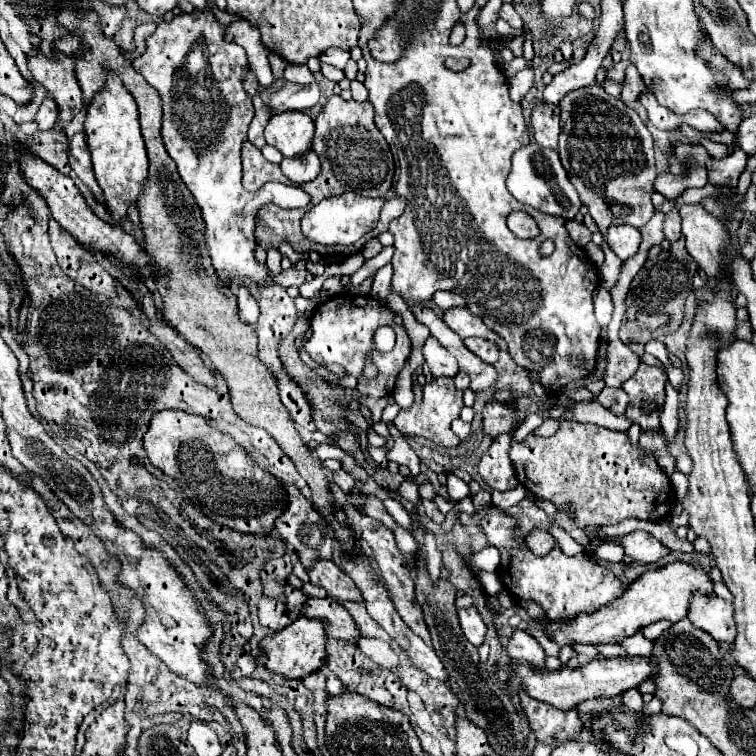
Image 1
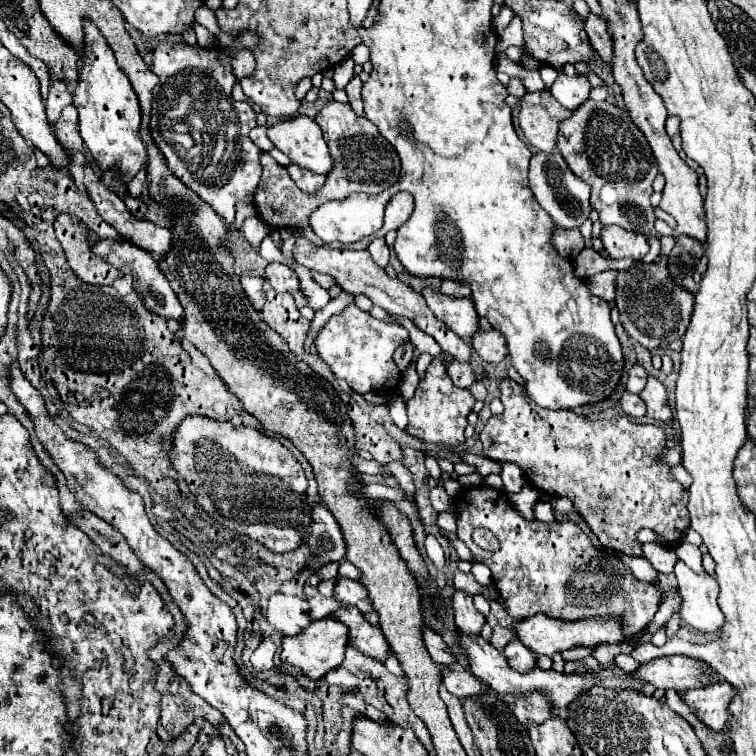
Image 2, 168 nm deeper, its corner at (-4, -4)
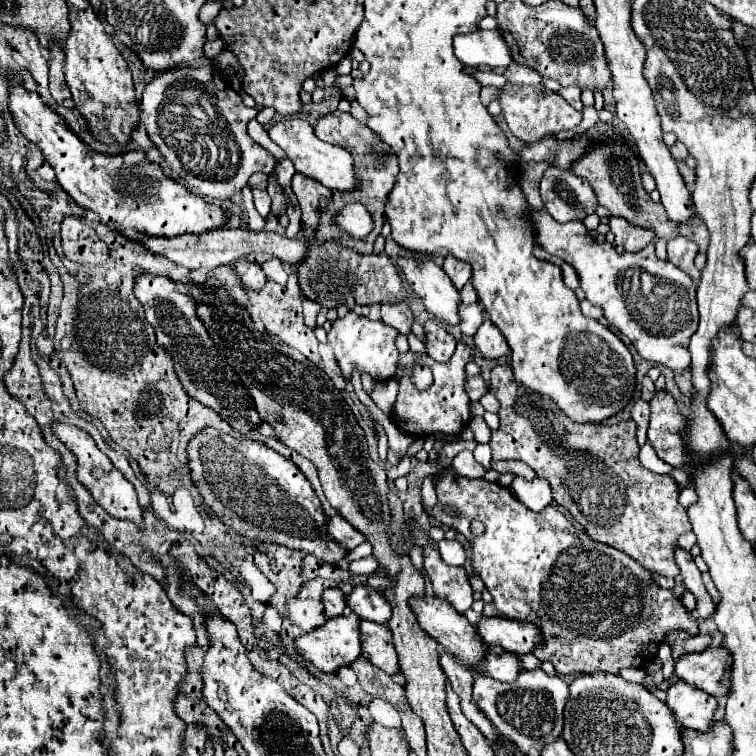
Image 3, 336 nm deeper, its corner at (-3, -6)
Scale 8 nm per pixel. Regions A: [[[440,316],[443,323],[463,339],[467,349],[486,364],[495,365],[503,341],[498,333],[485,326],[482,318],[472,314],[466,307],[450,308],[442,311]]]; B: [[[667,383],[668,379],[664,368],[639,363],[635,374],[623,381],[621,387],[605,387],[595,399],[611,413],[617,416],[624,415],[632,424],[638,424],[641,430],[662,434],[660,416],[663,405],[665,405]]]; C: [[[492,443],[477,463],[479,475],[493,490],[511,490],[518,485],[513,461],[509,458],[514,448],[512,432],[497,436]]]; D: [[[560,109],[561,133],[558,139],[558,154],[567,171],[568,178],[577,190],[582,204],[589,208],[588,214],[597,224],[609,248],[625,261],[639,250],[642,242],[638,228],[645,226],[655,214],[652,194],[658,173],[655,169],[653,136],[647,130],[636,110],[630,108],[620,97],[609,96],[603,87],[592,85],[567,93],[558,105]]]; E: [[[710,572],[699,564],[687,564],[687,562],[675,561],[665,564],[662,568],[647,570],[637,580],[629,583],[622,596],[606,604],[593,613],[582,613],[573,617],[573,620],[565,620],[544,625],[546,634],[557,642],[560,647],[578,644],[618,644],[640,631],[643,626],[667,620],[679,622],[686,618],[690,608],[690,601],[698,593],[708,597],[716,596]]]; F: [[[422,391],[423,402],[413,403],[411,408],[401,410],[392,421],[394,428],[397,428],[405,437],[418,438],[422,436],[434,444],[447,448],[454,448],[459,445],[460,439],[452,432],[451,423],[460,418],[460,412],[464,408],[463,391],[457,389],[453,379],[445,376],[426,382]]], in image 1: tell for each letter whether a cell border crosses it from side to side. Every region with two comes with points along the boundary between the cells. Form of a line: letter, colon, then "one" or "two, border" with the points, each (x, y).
A: two, border (463, 339), (469, 336), (482, 337), (493, 341), (499, 346)
B: two, border (619, 387), (629, 399), (624, 414)
C: one
D: two, border (637, 229), (628, 224), (613, 224), (607, 231)
E: one
F: one

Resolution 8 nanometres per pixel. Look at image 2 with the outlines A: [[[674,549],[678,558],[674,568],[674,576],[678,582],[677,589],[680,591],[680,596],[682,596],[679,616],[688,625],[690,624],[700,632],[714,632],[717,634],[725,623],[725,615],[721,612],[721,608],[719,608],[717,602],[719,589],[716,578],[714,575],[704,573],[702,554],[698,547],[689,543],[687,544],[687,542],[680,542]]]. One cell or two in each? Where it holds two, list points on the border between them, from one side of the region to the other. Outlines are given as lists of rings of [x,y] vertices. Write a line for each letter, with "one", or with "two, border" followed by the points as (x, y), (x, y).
A: two, border (678, 560), (680, 559), (695, 572), (703, 573)

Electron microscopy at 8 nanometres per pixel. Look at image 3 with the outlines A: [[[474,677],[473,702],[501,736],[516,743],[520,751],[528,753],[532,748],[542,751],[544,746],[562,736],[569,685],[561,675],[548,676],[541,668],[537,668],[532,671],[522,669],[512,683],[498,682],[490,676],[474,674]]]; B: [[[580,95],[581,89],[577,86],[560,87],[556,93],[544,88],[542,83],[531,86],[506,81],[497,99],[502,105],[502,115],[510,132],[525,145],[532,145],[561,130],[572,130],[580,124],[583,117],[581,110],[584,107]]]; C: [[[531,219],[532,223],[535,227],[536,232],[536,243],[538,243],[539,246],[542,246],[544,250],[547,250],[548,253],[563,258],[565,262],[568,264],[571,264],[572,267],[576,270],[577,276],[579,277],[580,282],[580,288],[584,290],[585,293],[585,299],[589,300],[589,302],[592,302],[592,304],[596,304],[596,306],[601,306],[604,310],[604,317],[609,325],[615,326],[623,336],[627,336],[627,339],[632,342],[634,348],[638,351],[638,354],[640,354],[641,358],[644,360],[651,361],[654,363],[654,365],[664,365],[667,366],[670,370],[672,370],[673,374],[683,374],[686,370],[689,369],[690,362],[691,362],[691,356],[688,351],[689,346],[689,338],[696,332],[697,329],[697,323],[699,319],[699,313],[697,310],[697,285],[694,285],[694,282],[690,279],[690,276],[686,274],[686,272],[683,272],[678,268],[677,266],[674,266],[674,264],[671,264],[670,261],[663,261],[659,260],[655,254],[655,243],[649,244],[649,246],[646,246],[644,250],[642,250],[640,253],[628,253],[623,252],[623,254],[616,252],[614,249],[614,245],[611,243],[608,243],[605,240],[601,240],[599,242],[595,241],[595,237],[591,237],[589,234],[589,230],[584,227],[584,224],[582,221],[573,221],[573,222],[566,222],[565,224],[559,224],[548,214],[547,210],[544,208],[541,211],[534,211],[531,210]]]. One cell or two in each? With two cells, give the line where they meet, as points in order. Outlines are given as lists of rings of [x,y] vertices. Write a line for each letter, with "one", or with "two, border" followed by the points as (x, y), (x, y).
A: one
B: two, border (557, 93), (569, 103), (580, 111)
C: one

